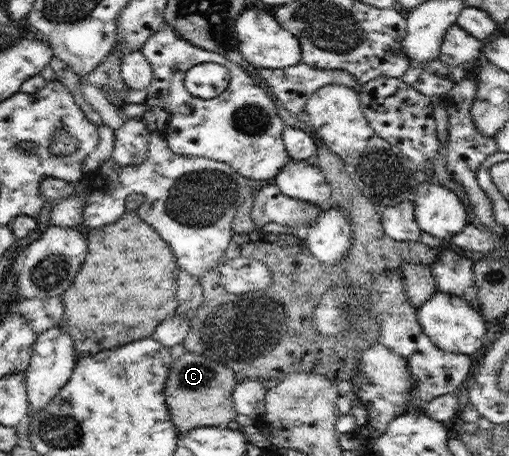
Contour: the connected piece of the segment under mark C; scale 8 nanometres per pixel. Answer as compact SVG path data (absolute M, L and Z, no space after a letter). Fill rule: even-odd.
M186 352L179 359L175 359L164 391L172 421L179 435L191 431L196 426L223 427L234 420L237 411L234 409L232 392L238 383L232 369L207 357Z

